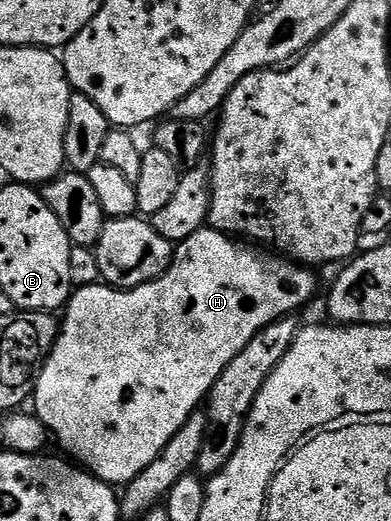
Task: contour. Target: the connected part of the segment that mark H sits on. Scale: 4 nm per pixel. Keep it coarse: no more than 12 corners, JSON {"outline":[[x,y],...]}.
{"outline":[[206,226],[76,289],[31,404],[134,480],[308,267]]}

